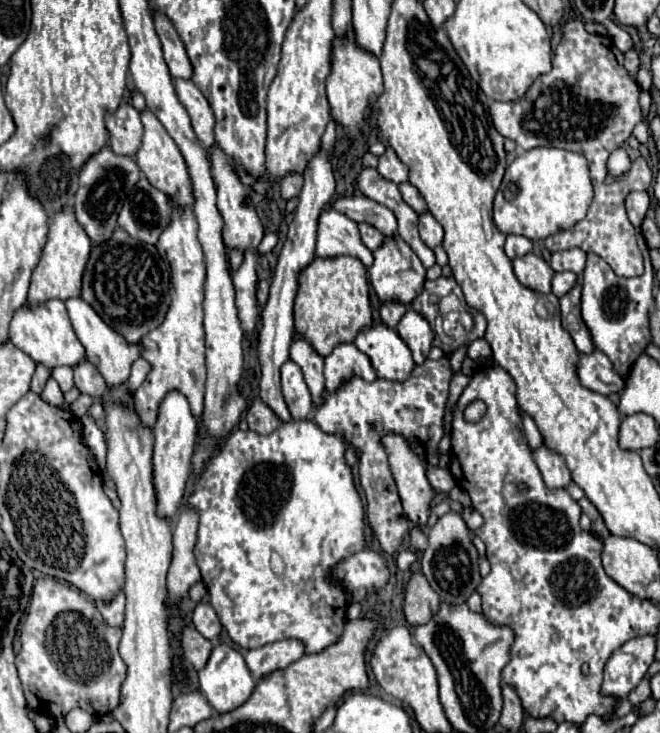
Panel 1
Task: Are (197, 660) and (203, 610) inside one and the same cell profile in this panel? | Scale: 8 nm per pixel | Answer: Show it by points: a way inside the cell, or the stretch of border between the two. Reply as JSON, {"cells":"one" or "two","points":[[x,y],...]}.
{"cells":"two","points":[[193,625],[205,638],[208,638],[209,640],[215,642]]}

